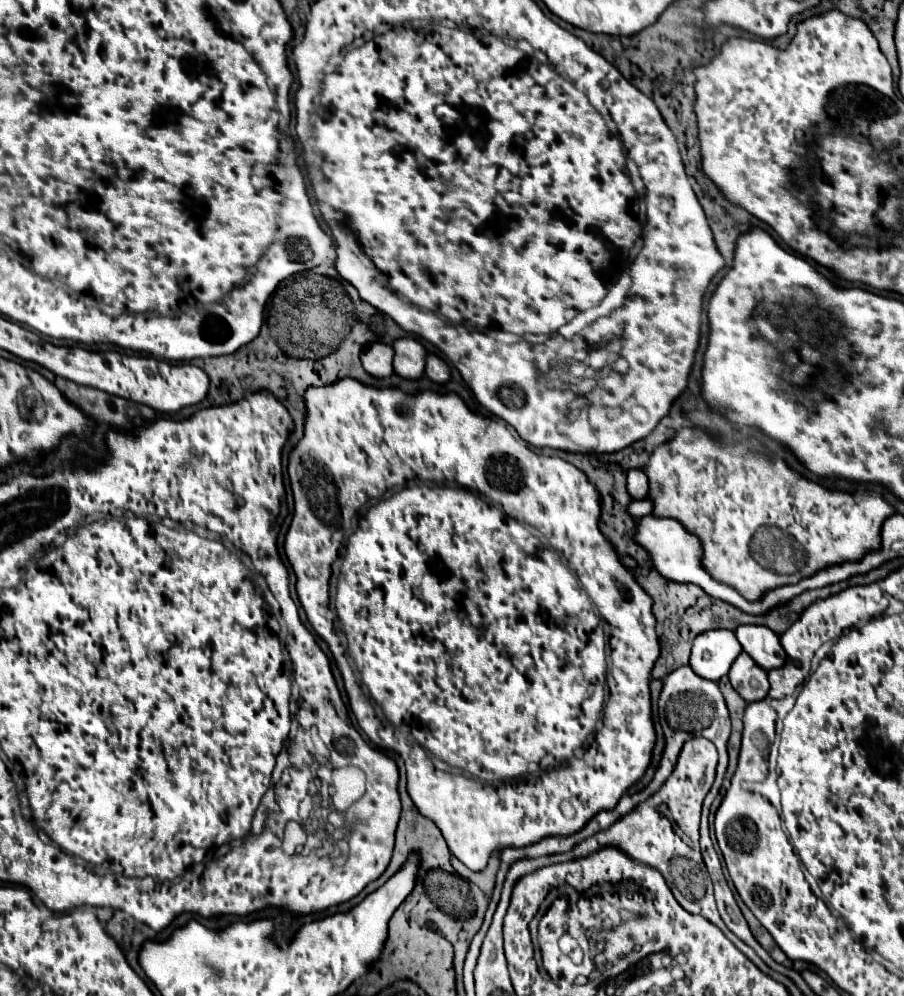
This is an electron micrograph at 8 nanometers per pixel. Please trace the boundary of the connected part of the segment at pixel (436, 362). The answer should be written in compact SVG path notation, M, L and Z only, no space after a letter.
M430 354L426 360L426 376L436 384L446 384L450 380L450 370L448 370L444 360Z

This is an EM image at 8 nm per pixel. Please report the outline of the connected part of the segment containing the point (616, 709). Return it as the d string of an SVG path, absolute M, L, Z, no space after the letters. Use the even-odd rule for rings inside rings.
M344 378L332 386L308 388L304 438L290 454L288 476L290 476L290 484L294 492L294 518L286 534L284 550L296 572L296 578L298 578L296 590L308 614L308 620L314 626L314 630L328 642L338 662L358 726L368 734L368 738L374 744L400 752L400 756L406 762L410 798L414 800L416 808L426 818L434 820L436 826L440 826L450 852L460 862L464 862L470 870L478 872L486 868L488 858L494 850L502 850L506 846L518 846L518 848L528 846L528 844L538 842L540 838L554 836L554 834L574 834L576 830L580 830L580 826L584 826L584 822L588 822L588 818L592 818L592 814L598 814L600 810L610 810L612 806L616 806L616 802L630 788L630 784L634 784L636 780L644 776L650 764L654 738L656 738L654 726L652 726L648 682L650 682L650 670L656 658L660 656L656 620L652 616L652 598L648 598L648 594L638 586L638 582L634 582L632 572L620 564L618 554L612 550L612 544L604 538L604 534L600 534L598 490L588 482L588 478L584 478L582 472L578 472L576 466L560 458L550 458L550 456L532 452L522 440L516 440L510 434L504 422L476 416L474 412L470 412L458 394L436 394L436 392L426 390L418 396L410 396L398 388L372 388L372 386L364 386L362 382L354 378ZM416 478L432 480L432 482L456 482L458 486L464 486L466 490L444 486L444 484L436 484L434 488L426 488L420 484L406 486L410 480L416 480ZM396 486L406 486L406 488L380 502L386 490L396 488ZM368 502L378 502L378 504L372 506L364 518L360 518L356 534L353 534L346 544L346 551L342 556L344 568L338 578L336 607L332 610L330 608L332 574L328 570L332 570L332 564L338 558L338 552L342 548L342 542L344 542L342 528L351 527L355 518L359 516L362 506L368 506ZM338 620L348 638L348 656L344 654L344 646L340 642Z

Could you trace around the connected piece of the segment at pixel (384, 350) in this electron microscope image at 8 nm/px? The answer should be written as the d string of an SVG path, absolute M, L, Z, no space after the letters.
M380 342L370 344L360 356L364 370L374 378L388 378L394 372L392 370L392 358L394 358L392 346L380 344Z

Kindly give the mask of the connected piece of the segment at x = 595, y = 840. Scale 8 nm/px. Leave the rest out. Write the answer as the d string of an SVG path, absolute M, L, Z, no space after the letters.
M706 738L688 740L678 756L674 772L660 786L660 790L654 796L640 802L632 812L624 814L606 830L600 830L588 840L582 840L580 844L576 844L574 854L576 856L588 854L588 850L598 850L600 846L624 846L624 850L628 850L632 858L636 858L638 862L650 862L650 866L656 866L656 870L660 870L674 898L686 912L704 916L730 938L732 932L726 928L726 924L718 914L714 892L712 892L712 880L708 876L706 864L700 854L700 844L698 844L700 808L702 808L704 796L708 794L714 782L716 762L718 762L718 754L712 742L708 742Z

